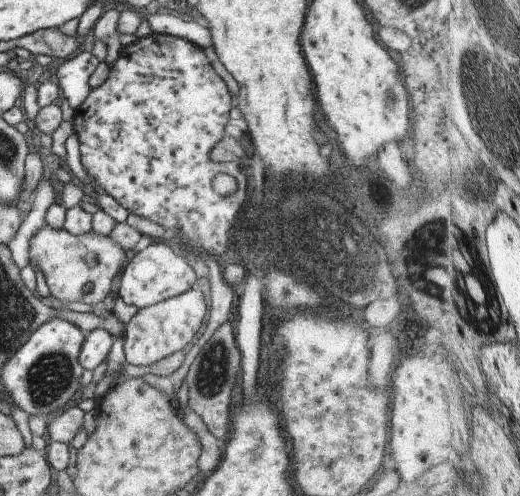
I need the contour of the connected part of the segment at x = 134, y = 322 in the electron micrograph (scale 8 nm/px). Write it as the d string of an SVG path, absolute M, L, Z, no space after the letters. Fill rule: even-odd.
M196 287L172 296L167 300L156 302L151 306L138 309L126 323L123 335L123 352L127 363L133 366L151 366L161 358L169 356L187 346L193 334L199 330L207 314L205 300Z

